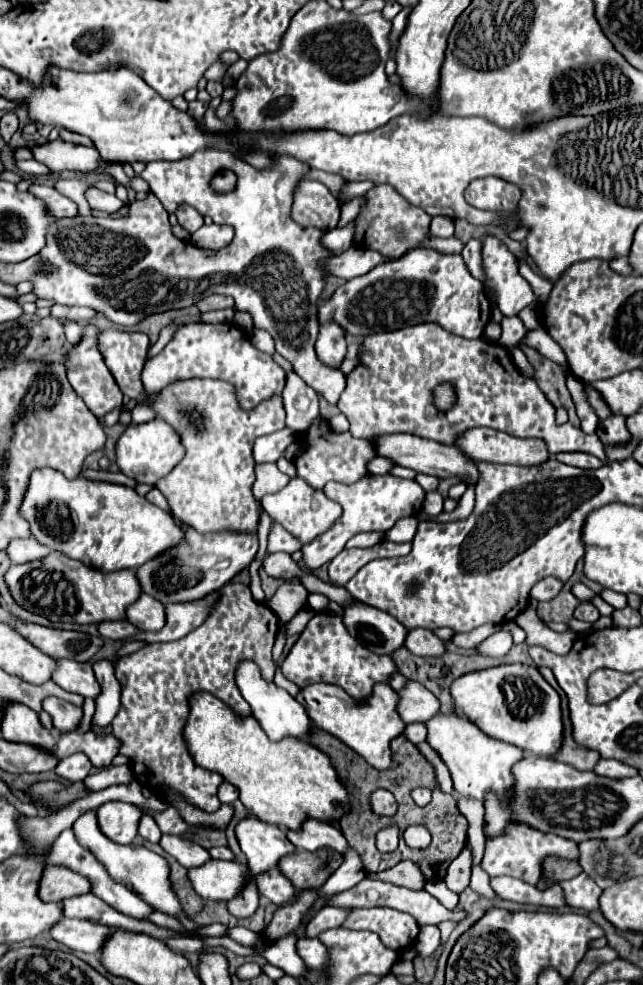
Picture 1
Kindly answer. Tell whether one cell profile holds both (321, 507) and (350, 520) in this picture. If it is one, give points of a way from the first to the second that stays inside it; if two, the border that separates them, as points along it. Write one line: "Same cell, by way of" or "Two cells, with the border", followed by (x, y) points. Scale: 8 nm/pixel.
Two cells, with the border (303, 545), (311, 544), (311, 541), (317, 539), (319, 535), (326, 533), (343, 514), (343, 508), (336, 501), (329, 499), (323, 493), (323, 490)

